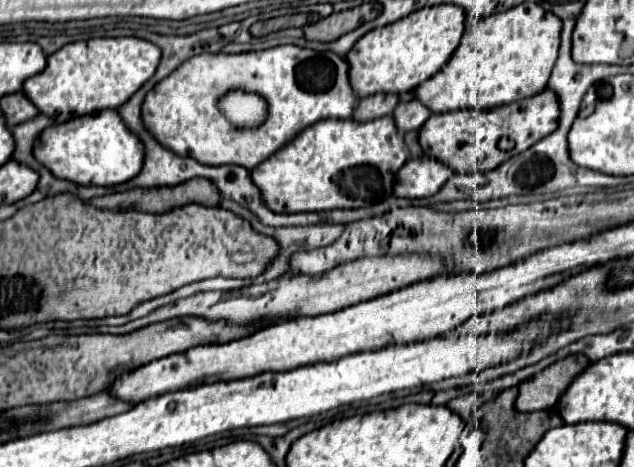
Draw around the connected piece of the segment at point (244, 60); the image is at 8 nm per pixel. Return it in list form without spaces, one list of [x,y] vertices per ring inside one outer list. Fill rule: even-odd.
[[[278,45],[240,55],[206,53],[186,59],[144,97],[142,121],[150,135],[176,155],[192,157],[204,165],[232,163],[252,169],[308,125],[322,119],[350,119],[354,105],[348,65],[340,55],[328,51],[320,57],[310,49]],[[236,87],[260,93],[268,101],[270,113],[262,127],[240,131],[218,113],[216,101]]]

